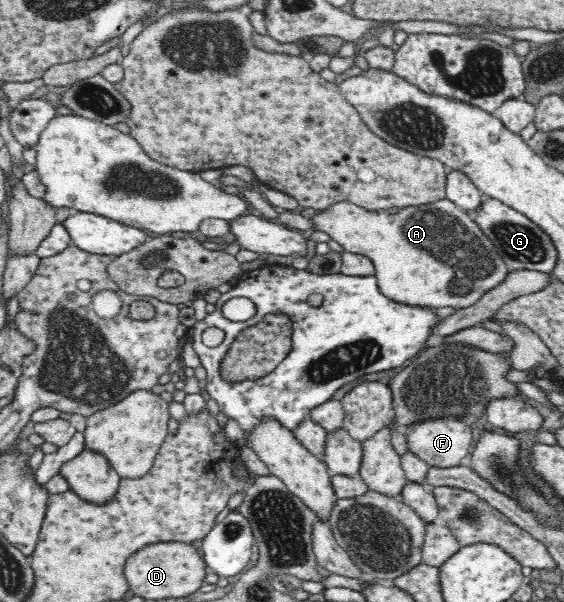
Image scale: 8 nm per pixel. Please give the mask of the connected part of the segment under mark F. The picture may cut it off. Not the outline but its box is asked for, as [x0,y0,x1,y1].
[404,416,472,468]

